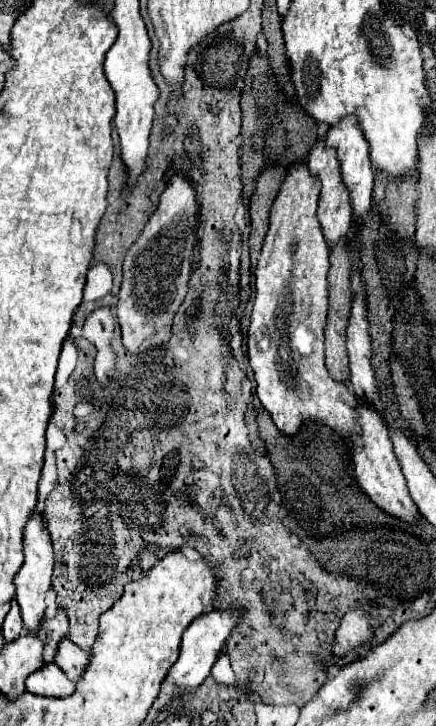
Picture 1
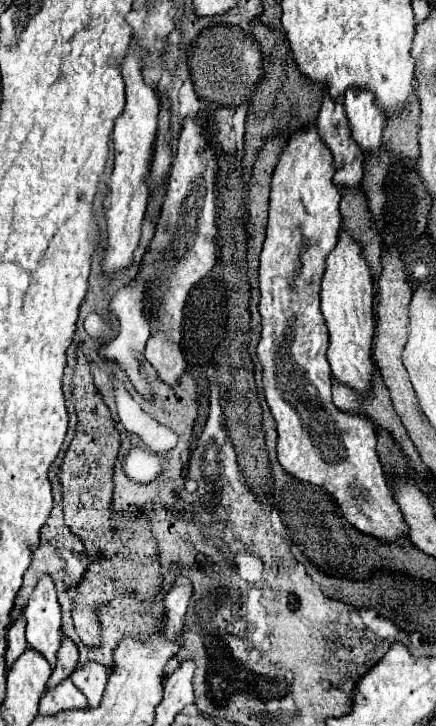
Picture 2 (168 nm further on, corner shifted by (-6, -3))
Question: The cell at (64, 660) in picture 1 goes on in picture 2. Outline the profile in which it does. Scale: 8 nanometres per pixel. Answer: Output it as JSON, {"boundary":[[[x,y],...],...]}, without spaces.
{"boundary":[[[87,663],[85,667],[77,669],[75,675],[71,675],[71,681],[87,697],[91,707],[97,707],[101,703],[107,679],[109,679],[109,673],[99,663]]]}

